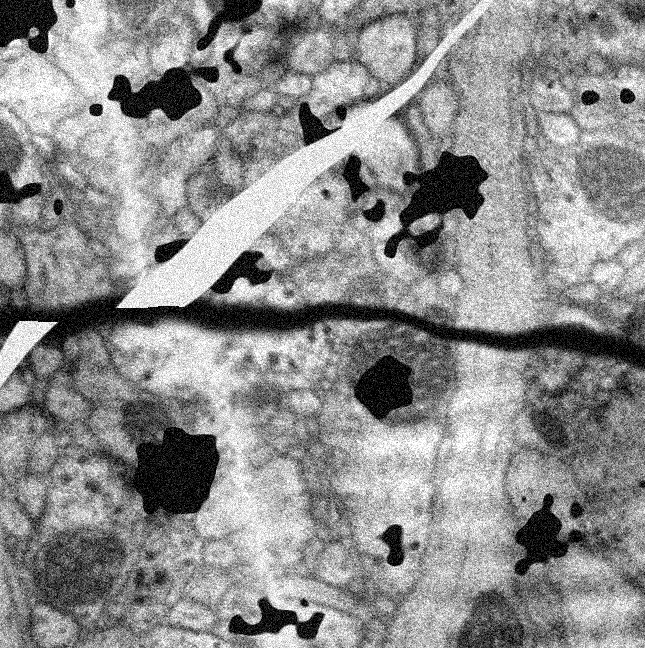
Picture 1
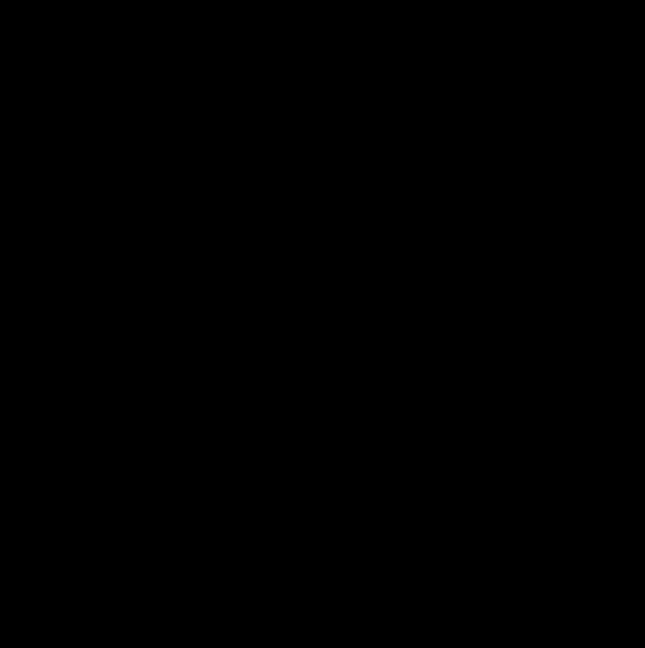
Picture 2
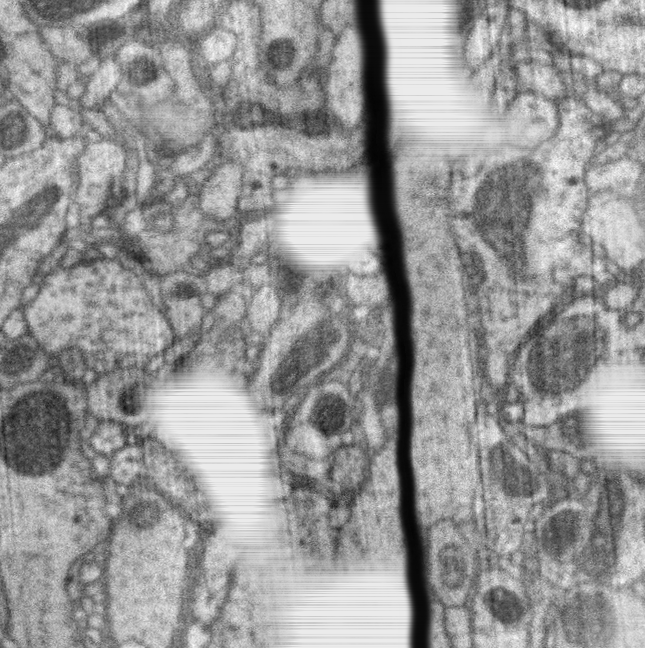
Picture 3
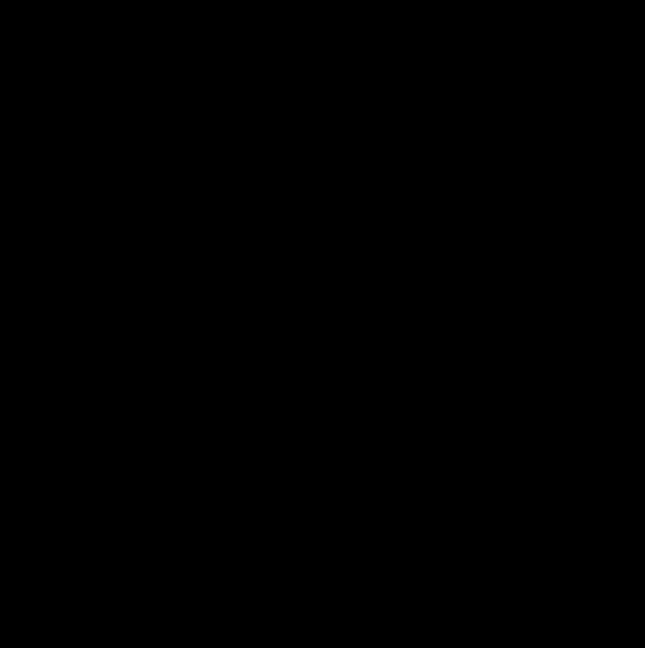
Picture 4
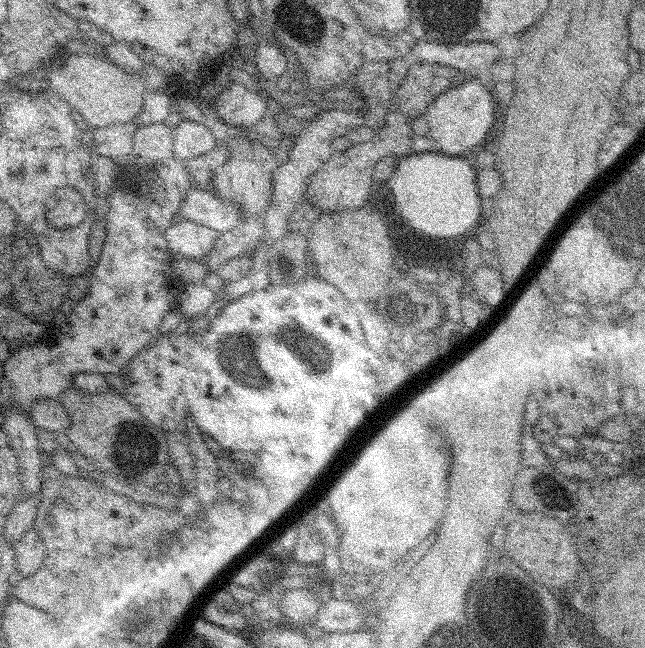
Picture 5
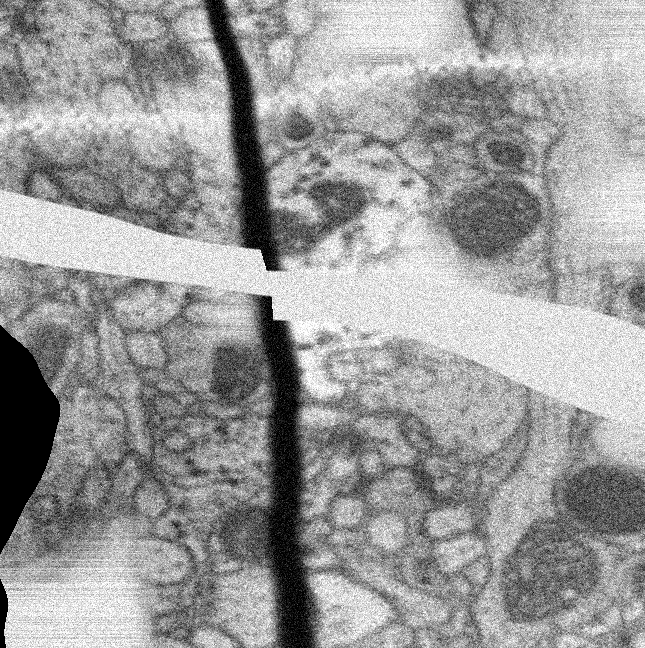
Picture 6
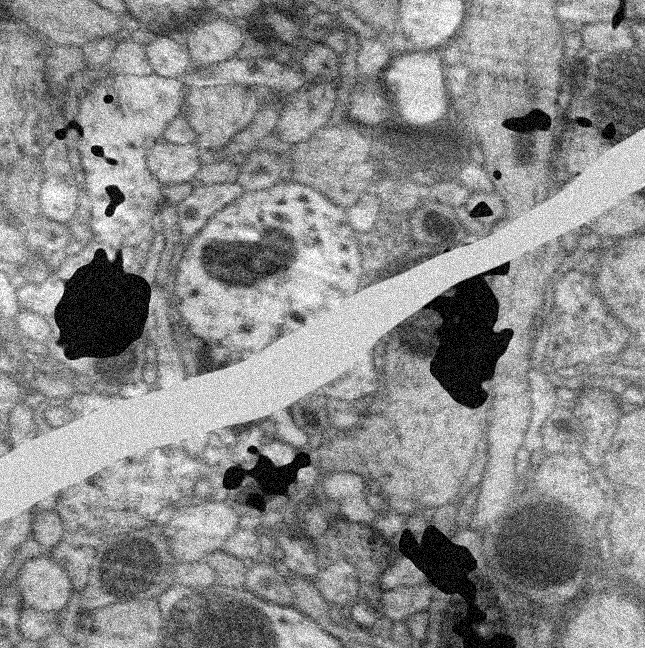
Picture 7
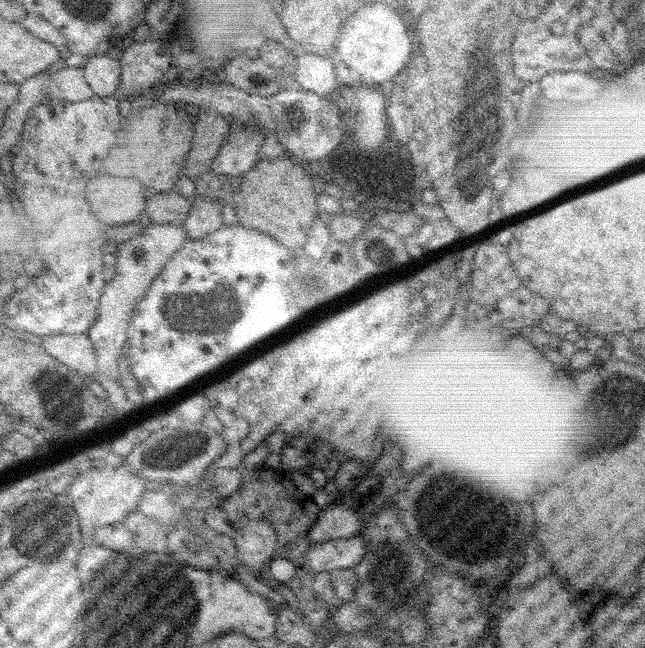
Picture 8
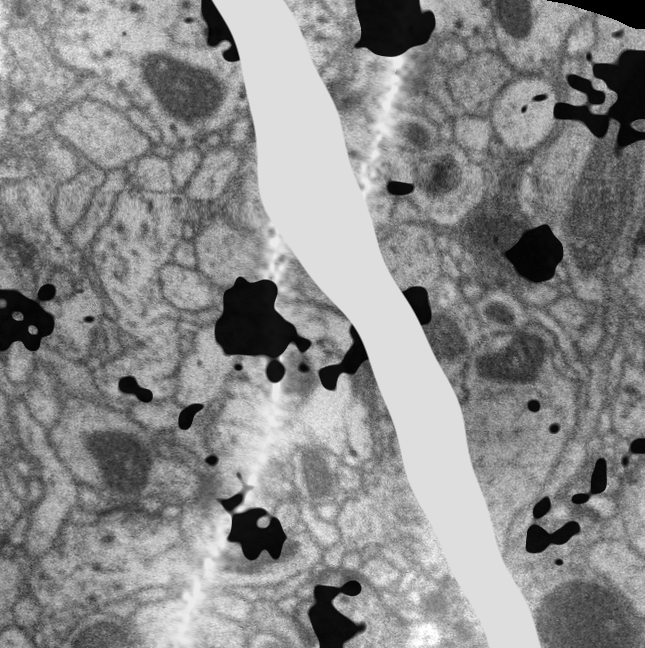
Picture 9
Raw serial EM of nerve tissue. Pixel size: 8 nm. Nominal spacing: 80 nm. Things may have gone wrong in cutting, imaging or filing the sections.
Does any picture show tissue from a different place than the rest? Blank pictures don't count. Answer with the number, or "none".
3

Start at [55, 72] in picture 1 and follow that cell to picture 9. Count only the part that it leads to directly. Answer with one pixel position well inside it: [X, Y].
[105, 137]

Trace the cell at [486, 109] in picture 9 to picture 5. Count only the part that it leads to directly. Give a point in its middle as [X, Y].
[425, 80]

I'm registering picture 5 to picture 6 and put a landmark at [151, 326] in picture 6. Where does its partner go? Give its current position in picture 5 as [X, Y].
[51, 386]

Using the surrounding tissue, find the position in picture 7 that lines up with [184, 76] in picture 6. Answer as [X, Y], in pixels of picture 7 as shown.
[113, 109]

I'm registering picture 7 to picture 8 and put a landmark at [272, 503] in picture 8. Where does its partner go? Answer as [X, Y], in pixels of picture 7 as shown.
[358, 547]

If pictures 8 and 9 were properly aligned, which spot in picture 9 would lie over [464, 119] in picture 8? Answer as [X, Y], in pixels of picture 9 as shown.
[586, 194]

